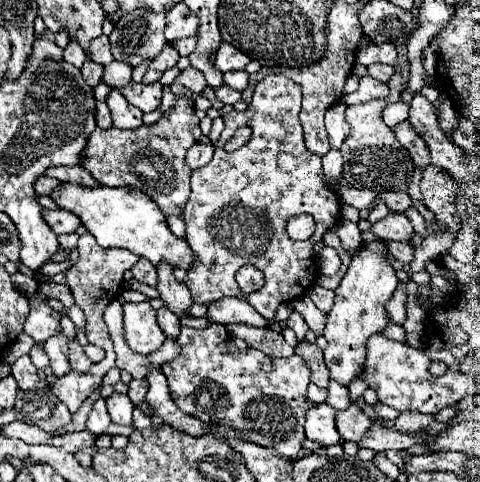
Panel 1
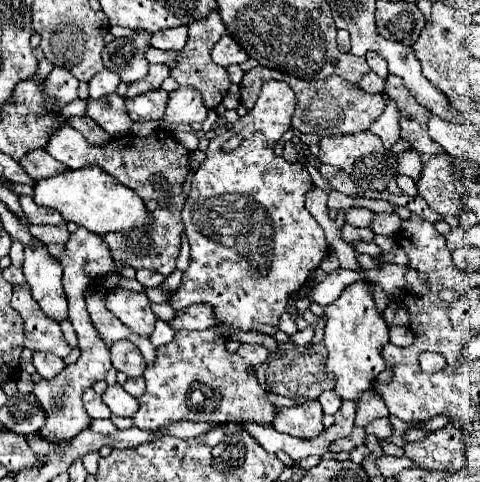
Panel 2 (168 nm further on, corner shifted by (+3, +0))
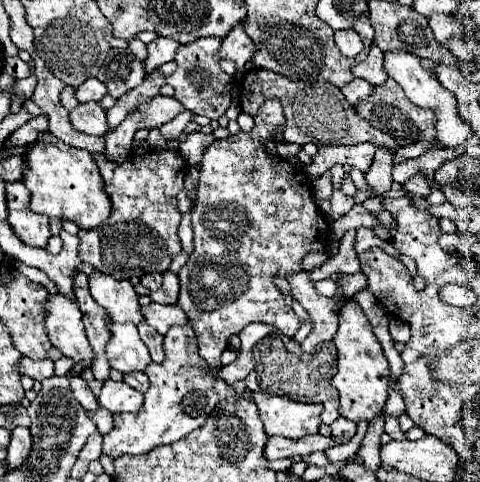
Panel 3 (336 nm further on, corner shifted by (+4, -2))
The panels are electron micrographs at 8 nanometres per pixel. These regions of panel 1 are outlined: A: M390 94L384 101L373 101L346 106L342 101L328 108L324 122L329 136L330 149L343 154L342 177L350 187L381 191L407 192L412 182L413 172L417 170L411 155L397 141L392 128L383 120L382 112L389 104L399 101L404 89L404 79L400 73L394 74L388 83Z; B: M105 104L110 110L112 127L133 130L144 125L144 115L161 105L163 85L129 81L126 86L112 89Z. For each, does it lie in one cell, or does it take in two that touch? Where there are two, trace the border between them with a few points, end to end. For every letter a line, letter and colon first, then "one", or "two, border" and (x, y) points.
A: two, border (346, 106), (344, 119), (350, 130), (344, 138), (340, 149)
B: two, border (118, 89), (128, 103), (144, 114)

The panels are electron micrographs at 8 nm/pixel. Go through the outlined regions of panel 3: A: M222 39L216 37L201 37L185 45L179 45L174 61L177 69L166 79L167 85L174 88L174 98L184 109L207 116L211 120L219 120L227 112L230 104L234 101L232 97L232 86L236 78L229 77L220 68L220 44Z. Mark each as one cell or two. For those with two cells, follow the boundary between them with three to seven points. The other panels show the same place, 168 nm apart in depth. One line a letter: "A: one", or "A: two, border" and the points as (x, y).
A: one

